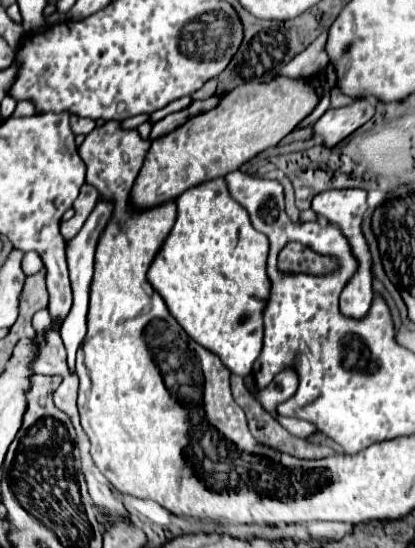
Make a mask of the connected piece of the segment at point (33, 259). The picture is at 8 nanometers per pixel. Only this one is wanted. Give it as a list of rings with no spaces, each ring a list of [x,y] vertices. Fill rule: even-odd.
[[[27,252],[27,254],[23,256],[21,268],[23,268],[23,272],[25,272],[27,276],[31,276],[31,274],[39,272],[43,267],[43,262],[37,252]]]

